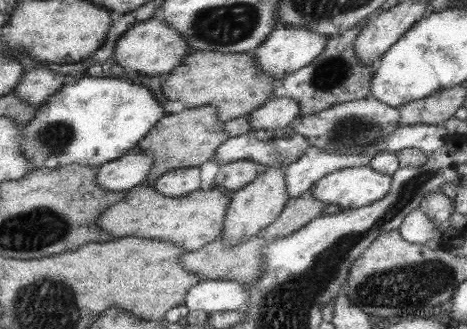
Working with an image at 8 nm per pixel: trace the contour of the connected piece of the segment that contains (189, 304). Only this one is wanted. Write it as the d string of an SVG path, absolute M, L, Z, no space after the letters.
M206 280L188 288L184 306L189 311L238 311L248 300L244 283L230 280Z

